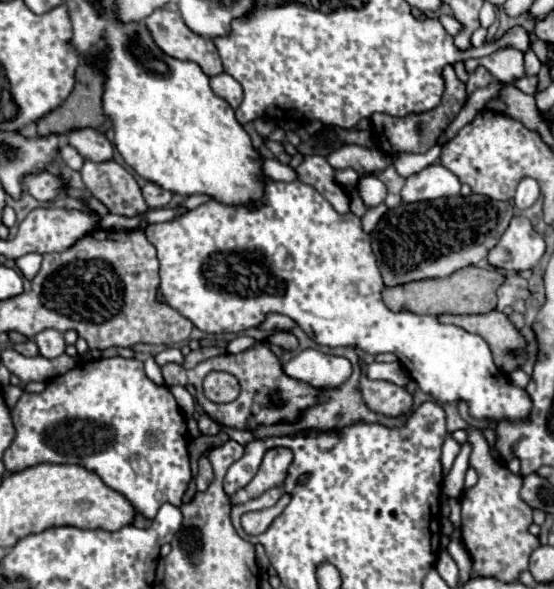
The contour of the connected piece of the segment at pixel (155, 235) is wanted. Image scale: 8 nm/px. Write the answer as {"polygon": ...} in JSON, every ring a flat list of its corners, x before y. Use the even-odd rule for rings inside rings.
{"polygon":[[268,181,260,211,224,207,210,199,166,223,150,223,144,231,158,251,160,287,166,303,206,333,240,333,258,327,270,313,280,313,294,319,318,345,352,345,372,355,394,353,424,393,430,393,438,403,466,401,476,419,524,419,532,407,526,391,510,385,508,375,494,365,482,337,456,325,442,325,434,315,394,313,386,307,382,301,384,281,362,221,354,213,338,213,312,185]]}

